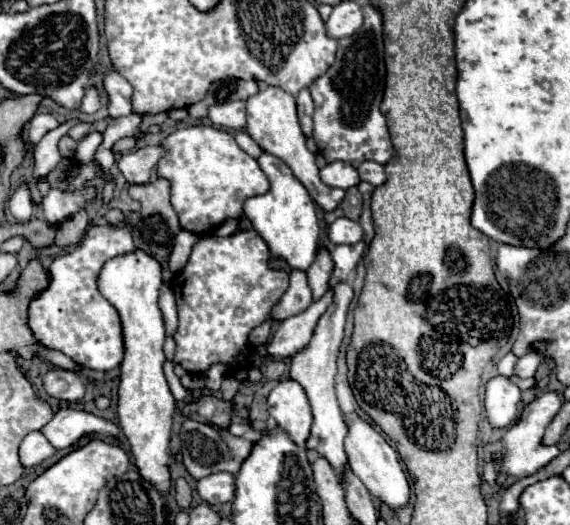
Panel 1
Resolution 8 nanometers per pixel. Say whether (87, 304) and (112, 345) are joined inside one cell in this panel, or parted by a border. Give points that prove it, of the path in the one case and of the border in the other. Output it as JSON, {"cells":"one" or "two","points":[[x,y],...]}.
{"cells":"one","points":[[113,342]]}

